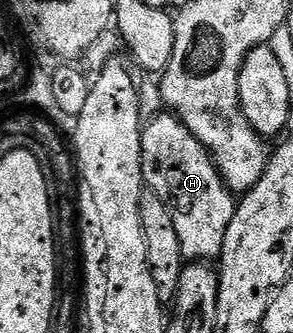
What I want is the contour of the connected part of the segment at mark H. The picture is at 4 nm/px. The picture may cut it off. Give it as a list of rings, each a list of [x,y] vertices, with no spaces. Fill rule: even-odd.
[[[161,112],[143,127],[140,136],[142,148],[142,176],[147,189],[154,191],[162,199],[162,204],[170,208],[170,216],[174,216],[174,229],[178,232],[178,244],[182,248],[185,260],[216,260],[222,252],[222,244],[226,240],[226,228],[230,228],[230,220],[234,220],[237,199],[222,180],[216,163],[208,150],[192,135],[190,128],[182,124],[171,112]]]

